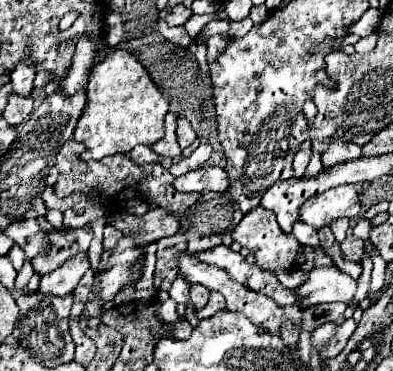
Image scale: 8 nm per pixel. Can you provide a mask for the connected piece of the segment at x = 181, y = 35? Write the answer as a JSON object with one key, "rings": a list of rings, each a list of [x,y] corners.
{"rings":[[[159,21],[159,29],[161,29],[161,35],[171,43],[177,43],[183,47],[187,47],[191,43],[191,37],[185,27],[169,27],[165,21]]]}

